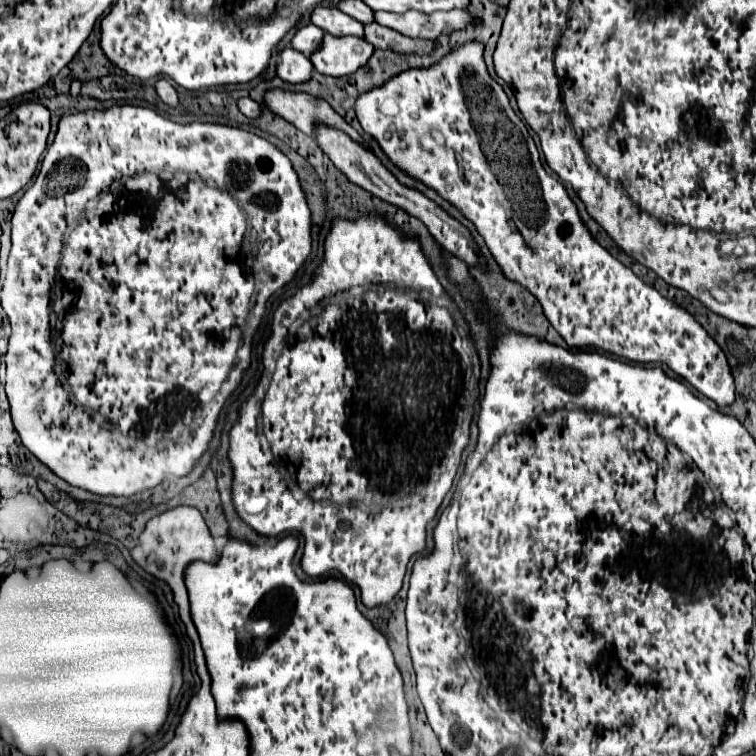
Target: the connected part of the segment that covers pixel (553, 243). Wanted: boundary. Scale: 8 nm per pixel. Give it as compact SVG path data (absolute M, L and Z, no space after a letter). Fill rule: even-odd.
M467 41L431 67L407 69L391 77L383 87L361 93L353 109L363 131L377 141L395 167L437 191L475 225L503 275L529 289L569 347L599 347L635 363L665 363L719 407L735 401L727 357L723 357L723 349L715 345L715 339L705 333L691 313L675 301L665 299L601 247L581 221L565 187L547 175L527 125L511 109L503 87L491 79L479 41ZM433 131L441 133L443 143L433 139Z

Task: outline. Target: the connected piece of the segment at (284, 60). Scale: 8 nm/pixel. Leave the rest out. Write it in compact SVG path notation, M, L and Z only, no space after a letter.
M285 47L281 53L279 53L279 63L277 63L277 77L285 79L287 83L303 83L311 77L311 71L313 71L313 65L311 61L291 49L291 47Z

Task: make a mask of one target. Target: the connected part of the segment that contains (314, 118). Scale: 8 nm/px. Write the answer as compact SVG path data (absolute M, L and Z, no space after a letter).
M269 89L265 91L265 107L275 115L283 117L285 121L289 121L291 125L295 125L305 135L313 135L313 125L321 121L345 131L351 139L363 145L361 135L351 125L347 125L343 117L337 115L331 109L331 105L327 105L327 101L319 97L307 93L293 93L285 89Z

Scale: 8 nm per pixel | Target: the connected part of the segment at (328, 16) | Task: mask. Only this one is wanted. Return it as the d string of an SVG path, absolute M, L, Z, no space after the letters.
M321 5L315 7L311 13L311 23L335 37L343 35L363 37L363 23L351 19L347 13L339 11L337 7L321 7Z

